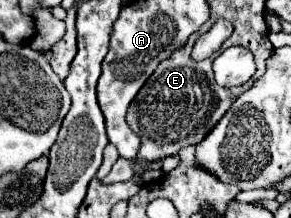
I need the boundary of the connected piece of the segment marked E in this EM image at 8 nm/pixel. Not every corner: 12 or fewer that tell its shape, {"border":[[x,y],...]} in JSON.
{"border":[[196,38],[158,64],[128,110],[138,160],[196,146],[236,92]]}

